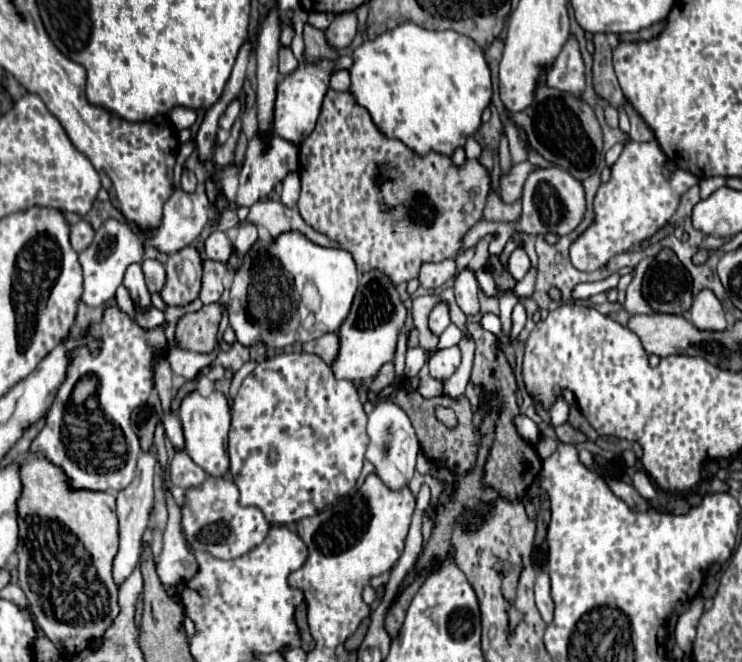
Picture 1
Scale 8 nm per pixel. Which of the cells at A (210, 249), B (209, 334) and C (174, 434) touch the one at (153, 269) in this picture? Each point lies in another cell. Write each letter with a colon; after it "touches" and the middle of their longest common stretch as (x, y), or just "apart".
A: apart
B: apart
C: apart

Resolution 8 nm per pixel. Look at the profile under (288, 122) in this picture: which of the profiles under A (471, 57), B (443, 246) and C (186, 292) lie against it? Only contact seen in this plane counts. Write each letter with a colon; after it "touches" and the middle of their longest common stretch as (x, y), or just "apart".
A: touches (352, 62)
B: touches (317, 117)
C: apart

